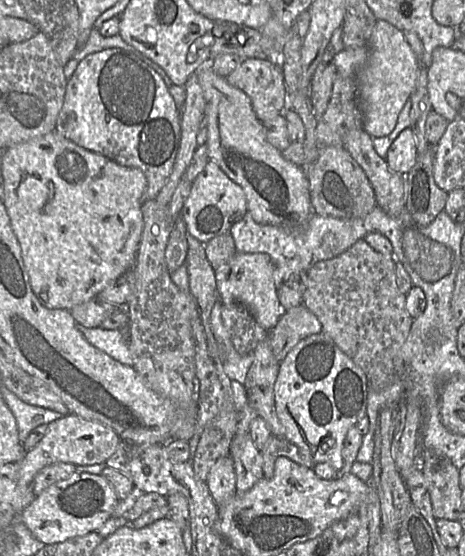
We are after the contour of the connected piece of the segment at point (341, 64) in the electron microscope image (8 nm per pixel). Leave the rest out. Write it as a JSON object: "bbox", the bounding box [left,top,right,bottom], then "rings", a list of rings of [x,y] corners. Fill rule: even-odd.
{"bbox":[332,20,418,138],"rings":[[[376,20],[366,47],[343,49],[333,57],[332,62],[340,75],[356,76],[363,129],[373,138],[389,134],[418,77],[418,62],[403,31],[387,21]]]}

